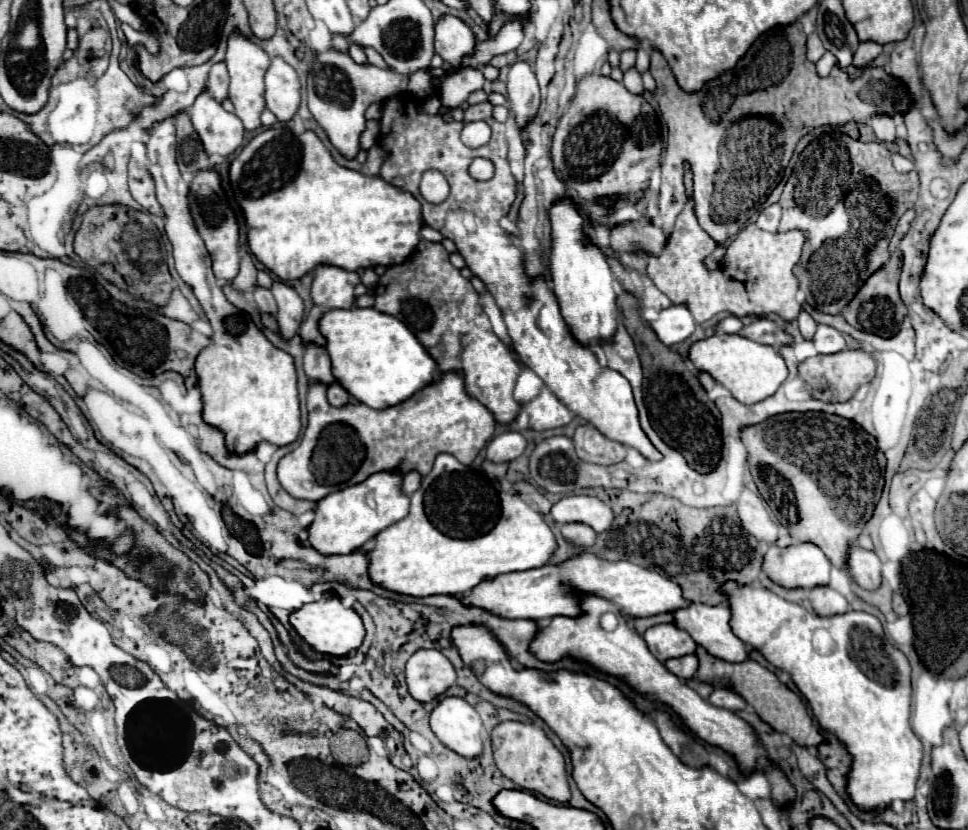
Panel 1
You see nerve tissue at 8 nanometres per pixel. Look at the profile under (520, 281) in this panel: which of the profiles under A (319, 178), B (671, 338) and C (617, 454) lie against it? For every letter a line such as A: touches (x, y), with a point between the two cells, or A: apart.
A: touches (409, 193)
B: apart
C: touches (605, 434)

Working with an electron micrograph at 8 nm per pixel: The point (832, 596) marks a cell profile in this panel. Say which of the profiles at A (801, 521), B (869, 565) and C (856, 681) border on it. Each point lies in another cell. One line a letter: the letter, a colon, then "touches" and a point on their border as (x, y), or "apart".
A: apart
B: apart
C: touches (829, 616)

